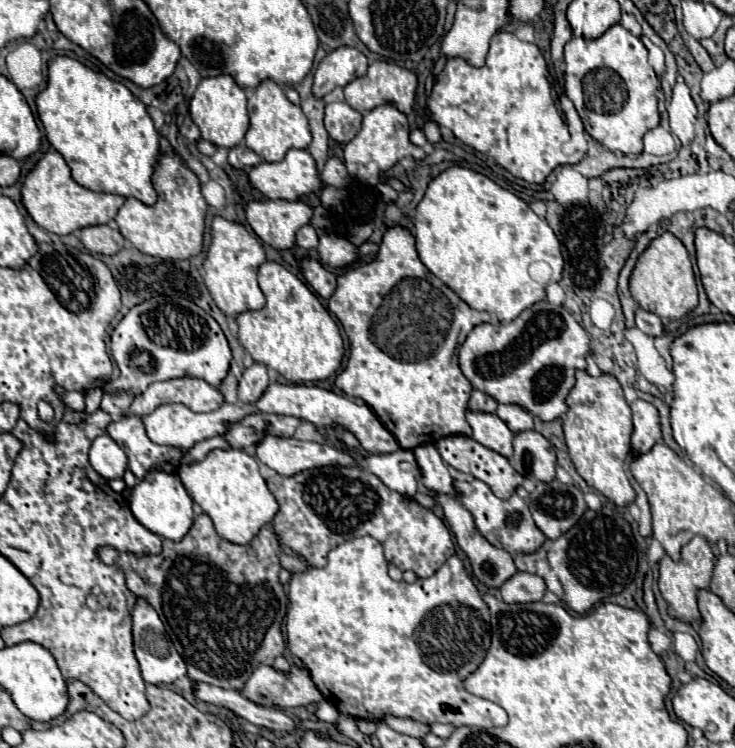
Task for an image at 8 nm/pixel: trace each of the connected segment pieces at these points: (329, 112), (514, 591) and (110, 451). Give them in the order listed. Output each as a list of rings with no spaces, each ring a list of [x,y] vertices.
[[[336,101],[326,105],[326,131],[338,143],[348,143],[360,131],[362,115],[352,109],[346,101]]]
[[[520,571],[514,577],[510,577],[500,587],[500,591],[502,591],[502,599],[506,603],[532,603],[532,601],[540,601],[544,597],[546,583],[538,575]]]
[[[100,435],[98,439],[94,439],[88,457],[94,471],[104,479],[122,479],[126,473],[126,453],[108,435]]]

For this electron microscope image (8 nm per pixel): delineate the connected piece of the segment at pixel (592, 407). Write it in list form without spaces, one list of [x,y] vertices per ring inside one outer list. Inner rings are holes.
[[[576,371],[576,385],[566,399],[566,405],[570,409],[564,415],[564,437],[578,475],[618,507],[634,503],[636,491],[624,471],[624,459],[630,455],[630,435],[634,427],[632,411],[620,383],[612,375],[600,375],[596,379],[586,371]]]

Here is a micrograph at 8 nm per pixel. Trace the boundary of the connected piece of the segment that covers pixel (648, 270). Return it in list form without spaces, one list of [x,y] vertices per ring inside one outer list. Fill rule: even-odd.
[[[670,233],[656,237],[650,247],[640,255],[634,275],[630,277],[630,293],[644,311],[650,311],[662,319],[680,319],[696,309],[698,289],[692,271],[692,263],[682,241]]]

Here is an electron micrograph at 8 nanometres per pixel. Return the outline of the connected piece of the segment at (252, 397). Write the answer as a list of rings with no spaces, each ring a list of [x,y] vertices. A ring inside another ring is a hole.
[[[254,363],[242,373],[242,381],[238,387],[238,399],[244,403],[254,403],[262,397],[268,387],[268,369],[262,363]]]

